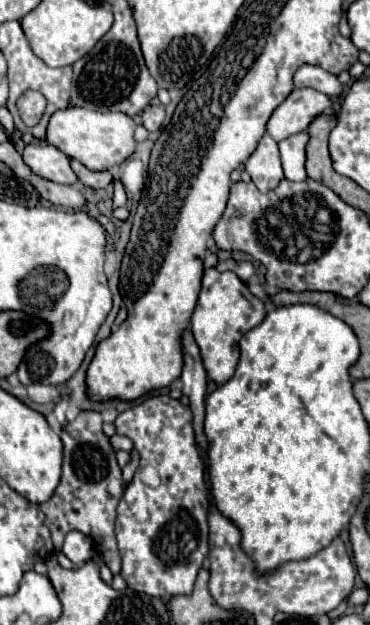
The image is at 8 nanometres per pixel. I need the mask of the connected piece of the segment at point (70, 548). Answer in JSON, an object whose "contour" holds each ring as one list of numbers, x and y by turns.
{"contour":[[72,531,72,533,66,535,62,553,64,553,70,561,74,561,76,565,86,563,86,561,92,557,92,553,94,553,92,539,86,537,86,535,80,533,80,531]]}

